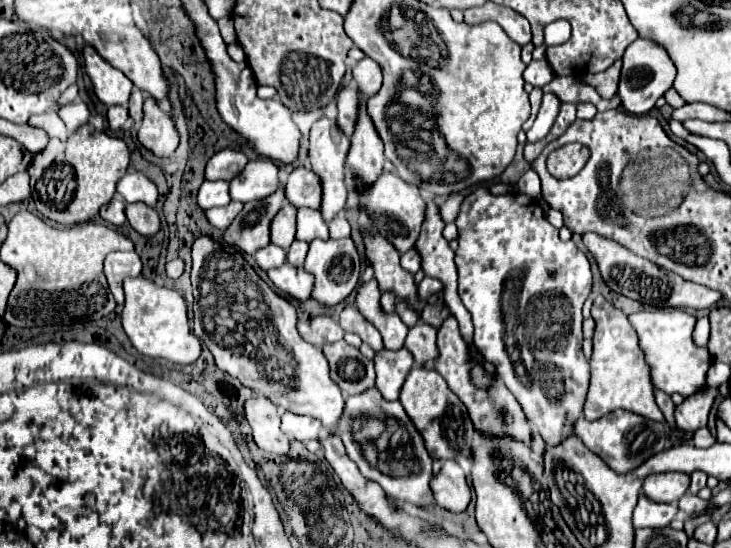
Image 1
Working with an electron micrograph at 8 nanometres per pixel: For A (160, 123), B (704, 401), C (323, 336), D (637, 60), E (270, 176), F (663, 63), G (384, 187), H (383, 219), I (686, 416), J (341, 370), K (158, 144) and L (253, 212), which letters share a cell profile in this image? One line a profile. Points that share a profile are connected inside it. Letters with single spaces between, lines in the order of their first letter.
A K
B I
C
D F
E
G H
J
L

